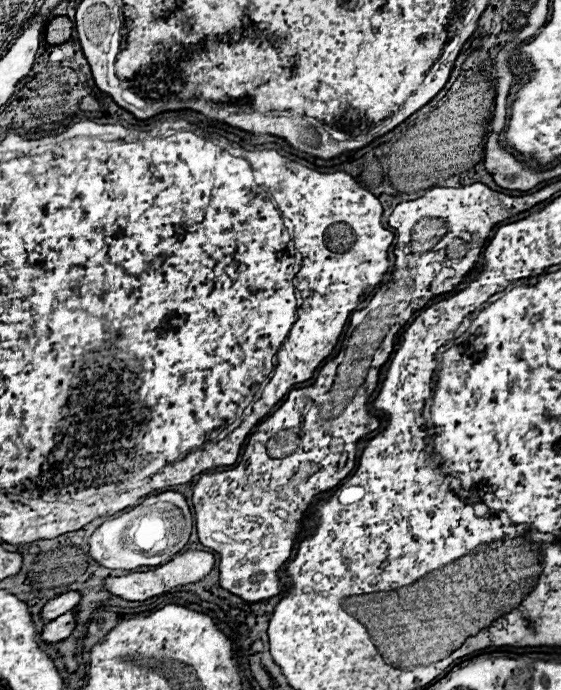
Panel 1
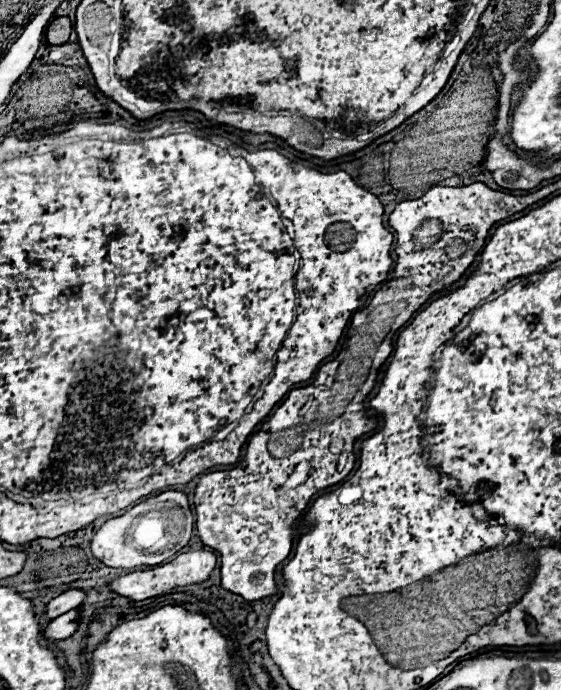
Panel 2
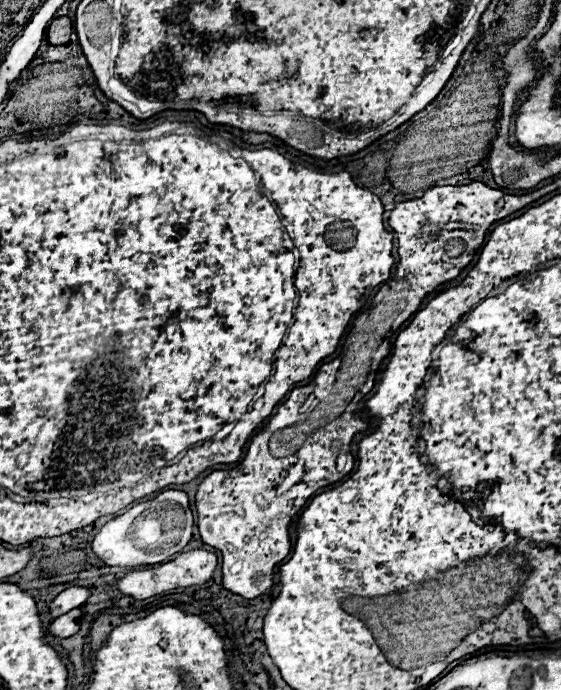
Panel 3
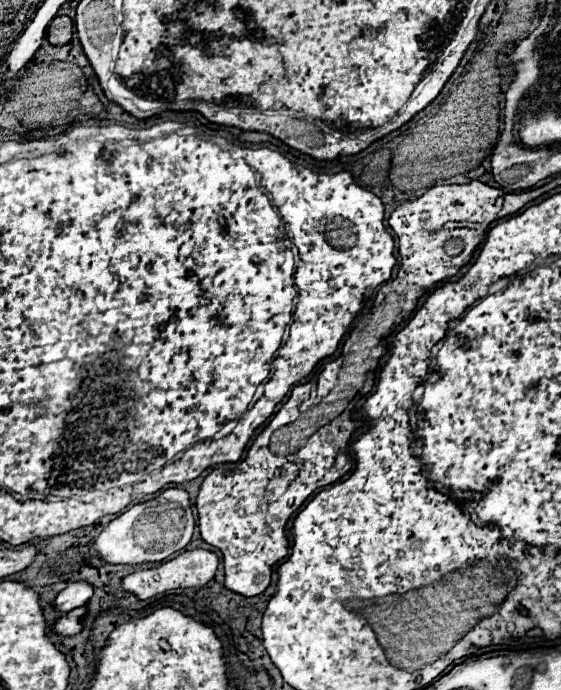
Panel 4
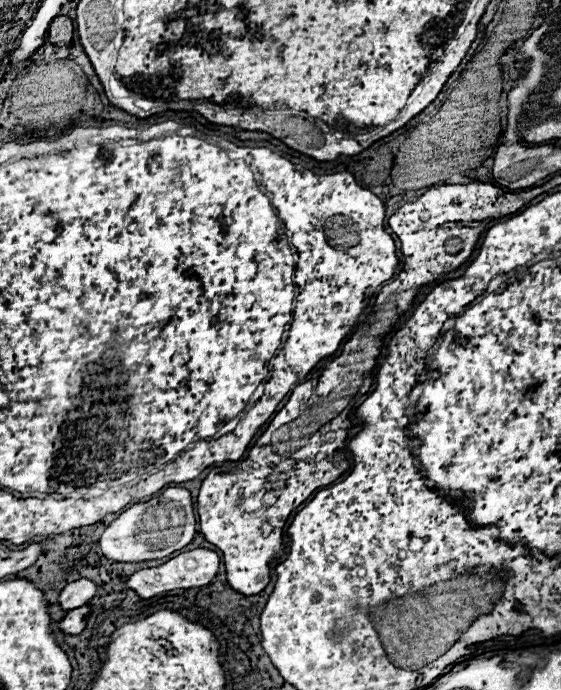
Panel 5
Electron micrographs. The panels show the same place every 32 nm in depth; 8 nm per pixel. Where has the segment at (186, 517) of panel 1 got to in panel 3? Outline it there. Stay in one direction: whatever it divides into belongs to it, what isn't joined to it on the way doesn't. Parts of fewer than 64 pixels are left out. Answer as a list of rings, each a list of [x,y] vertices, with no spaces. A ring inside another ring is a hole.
[[[166,490],[152,500],[136,504],[126,514],[112,518],[102,526],[102,530],[92,540],[94,554],[106,566],[134,568],[142,564],[158,564],[168,560],[172,554],[180,552],[192,538],[194,514],[186,492]]]

